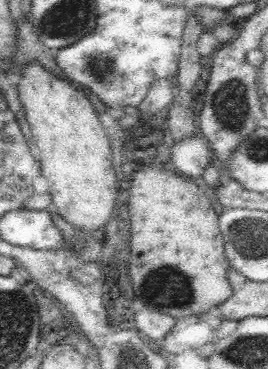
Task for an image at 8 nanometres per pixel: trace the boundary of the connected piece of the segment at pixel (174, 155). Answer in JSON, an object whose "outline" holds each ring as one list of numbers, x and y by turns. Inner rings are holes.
{"outline":[[201,136,171,148,171,161,176,172,190,180,202,179,206,175,212,155,212,149]]}

